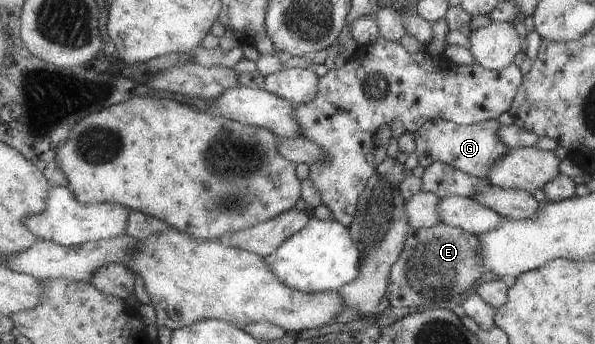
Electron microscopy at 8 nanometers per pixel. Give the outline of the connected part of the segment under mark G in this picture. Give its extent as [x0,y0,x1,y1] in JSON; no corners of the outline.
[414,118,509,179]

